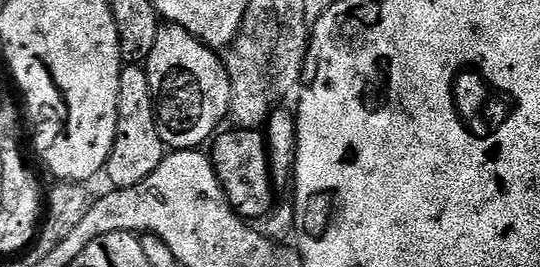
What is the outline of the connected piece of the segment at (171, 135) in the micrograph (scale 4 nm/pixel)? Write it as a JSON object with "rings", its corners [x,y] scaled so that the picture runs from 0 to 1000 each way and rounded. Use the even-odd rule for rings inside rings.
{"rings":[[[304,90],[293,150],[285,150],[285,195],[278,195],[270,258],[281,378],[289,390],[289,491],[306,551],[319,562],[376,551],[376,532],[383,536],[409,483],[407,453],[424,438],[430,318],[417,221],[344,120],[344,105]]]}

